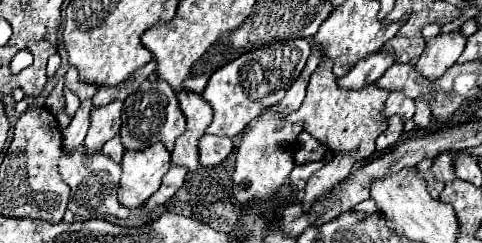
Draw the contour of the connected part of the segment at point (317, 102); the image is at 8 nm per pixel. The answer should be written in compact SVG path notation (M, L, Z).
M320 65L308 81L304 105L300 105L296 113L290 113L286 117L294 123L300 121L304 131L326 147L326 155L322 159L324 167L316 171L306 183L304 197L300 201L304 211L308 211L328 191L332 191L336 183L344 181L352 173L352 163L356 165L358 161L366 161L374 155L374 141L386 127L386 117L380 113L380 109L384 107L384 101L390 95L390 91L384 91L374 83L362 87L362 91L344 91L336 87L334 79L336 77L332 73L332 65Z

